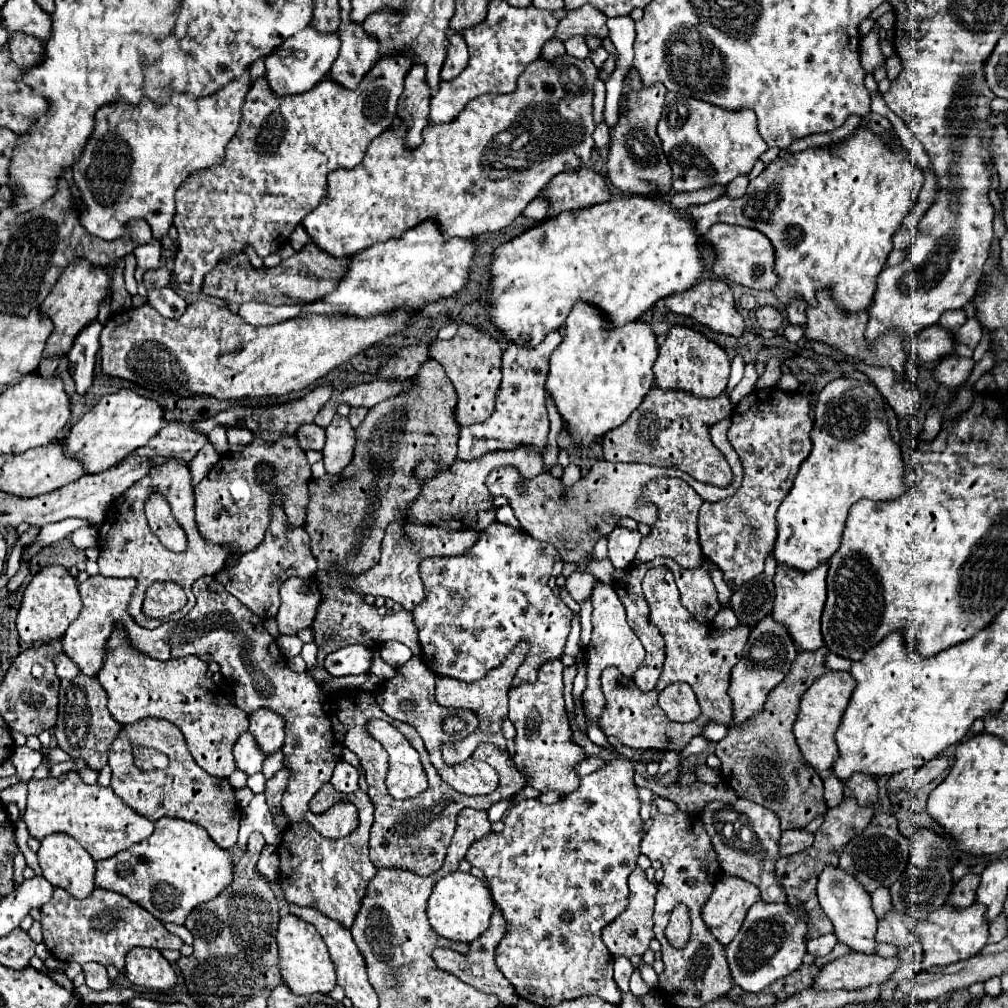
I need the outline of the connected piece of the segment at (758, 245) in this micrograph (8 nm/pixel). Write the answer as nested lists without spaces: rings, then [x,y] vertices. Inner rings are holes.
[[[717,223],[707,233],[705,243],[715,251],[713,273],[717,277],[725,277],[725,279],[731,279],[739,285],[745,285],[749,289],[759,289],[759,291],[763,291],[763,289],[771,291],[775,287],[775,283],[777,283],[777,275],[773,273],[775,251],[763,233],[741,227],[741,225]]]

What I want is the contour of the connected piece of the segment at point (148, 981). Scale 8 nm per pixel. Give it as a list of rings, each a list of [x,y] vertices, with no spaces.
[[[131,949],[127,953],[125,973],[133,985],[145,989],[171,991],[177,983],[173,967],[157,949]]]

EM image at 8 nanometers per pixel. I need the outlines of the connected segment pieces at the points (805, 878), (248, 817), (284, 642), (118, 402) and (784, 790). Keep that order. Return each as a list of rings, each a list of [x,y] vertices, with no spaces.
[[[843,799],[843,803],[835,809],[829,809],[825,813],[825,821],[823,825],[815,831],[815,841],[813,845],[803,853],[797,853],[797,855],[791,855],[791,857],[783,857],[777,861],[777,867],[775,867],[775,877],[777,881],[781,883],[781,887],[785,889],[787,893],[787,905],[789,907],[803,907],[807,917],[809,917],[809,937],[815,939],[815,937],[821,937],[821,935],[827,935],[827,933],[833,933],[833,923],[829,921],[829,917],[825,917],[823,909],[819,907],[819,901],[817,901],[817,895],[815,895],[815,887],[817,887],[817,877],[821,875],[821,871],[827,867],[827,865],[837,865],[839,861],[839,855],[843,853],[843,847],[847,845],[847,841],[851,841],[857,833],[861,833],[871,817],[873,817],[873,809],[871,807],[859,807],[857,801],[853,799]]]
[[[255,795],[249,807],[245,807],[245,815],[241,819],[241,829],[239,829],[239,839],[237,839],[237,849],[245,849],[247,837],[251,831],[259,831],[265,837],[267,845],[279,845],[281,841],[281,831],[273,825],[273,815],[265,803],[265,795]]]
[[[279,635],[275,641],[277,641],[277,647],[281,649],[281,653],[283,653],[287,659],[291,659],[291,657],[295,657],[295,655],[299,655],[299,653],[301,653],[303,641],[301,641],[297,635],[293,635],[293,637]]]
[[[121,389],[101,397],[101,401],[71,427],[63,451],[65,457],[77,459],[87,475],[101,473],[129,457],[135,449],[143,447],[151,437],[155,437],[163,423],[163,409],[155,401],[139,397],[131,389]]]
[[[827,647],[817,649],[817,651],[807,651],[807,653],[799,653],[797,659],[791,665],[789,675],[785,677],[785,681],[781,681],[781,685],[777,685],[777,689],[773,689],[773,693],[769,693],[765,709],[755,715],[745,727],[741,729],[729,729],[729,733],[715,745],[715,755],[721,759],[721,777],[723,783],[731,785],[737,793],[737,797],[741,799],[751,799],[767,809],[771,809],[779,819],[781,819],[781,829],[803,829],[807,823],[811,823],[815,817],[823,815],[827,811],[827,803],[823,799],[823,781],[819,779],[819,775],[811,769],[811,765],[803,763],[803,757],[799,753],[799,747],[795,743],[793,737],[793,723],[797,717],[797,709],[799,709],[799,697],[811,687],[811,683],[821,677],[825,673],[825,659]]]

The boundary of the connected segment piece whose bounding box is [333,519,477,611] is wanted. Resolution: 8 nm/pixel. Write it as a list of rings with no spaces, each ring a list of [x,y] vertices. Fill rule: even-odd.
[[[407,519],[395,521],[387,527],[387,533],[384,535],[384,552],[381,555],[381,561],[363,573],[361,577],[345,579],[337,571],[333,577],[339,577],[341,581],[349,583],[353,589],[359,589],[369,595],[381,595],[385,599],[393,599],[395,603],[403,605],[405,611],[413,611],[417,603],[425,597],[423,581],[419,577],[419,563],[427,557],[445,557],[445,555],[461,555],[465,553],[473,543],[477,541],[477,533],[473,529],[465,529],[461,533],[449,533],[439,527],[421,527],[421,525],[411,525]]]

